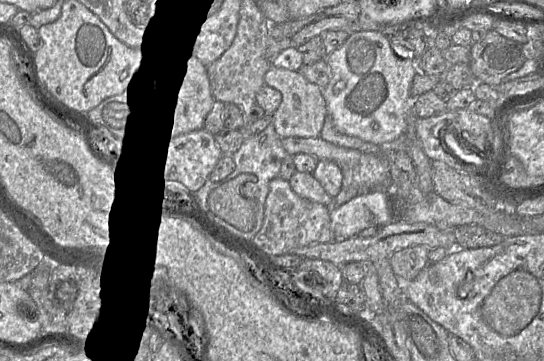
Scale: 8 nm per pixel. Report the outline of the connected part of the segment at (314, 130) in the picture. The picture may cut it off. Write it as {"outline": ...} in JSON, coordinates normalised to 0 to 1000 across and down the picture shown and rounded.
{"outline":[[[504,183],[487,202],[485,230],[518,263],[513,296],[498,319],[498,341],[517,382],[588,377],[601,324],[594,244],[564,222],[550,197]]]}

